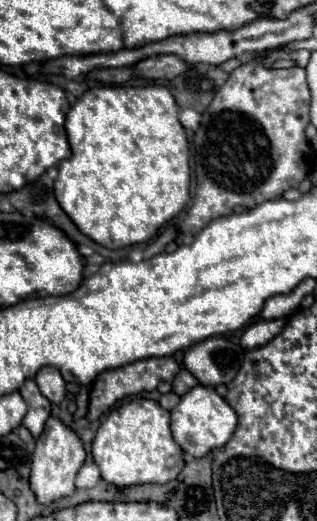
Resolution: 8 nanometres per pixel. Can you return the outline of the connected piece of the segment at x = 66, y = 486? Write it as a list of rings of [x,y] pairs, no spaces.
[[[50,416],[46,420],[44,432],[36,438],[36,450],[32,456],[30,488],[34,490],[38,502],[50,504],[62,496],[70,496],[76,490],[74,480],[76,480],[80,466],[84,464],[84,458],[86,458],[86,450],[84,450],[80,436],[70,426],[66,426],[60,418]]]

